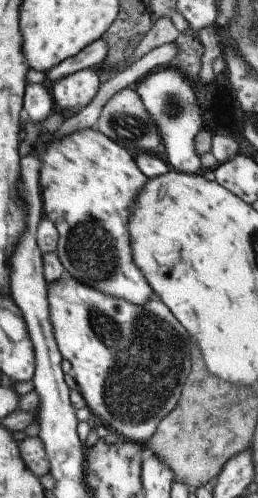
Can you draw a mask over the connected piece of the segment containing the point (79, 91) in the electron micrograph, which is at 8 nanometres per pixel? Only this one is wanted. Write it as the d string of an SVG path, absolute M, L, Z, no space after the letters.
M81 69L65 75L48 87L54 110L81 110L87 106L99 88L95 69Z

